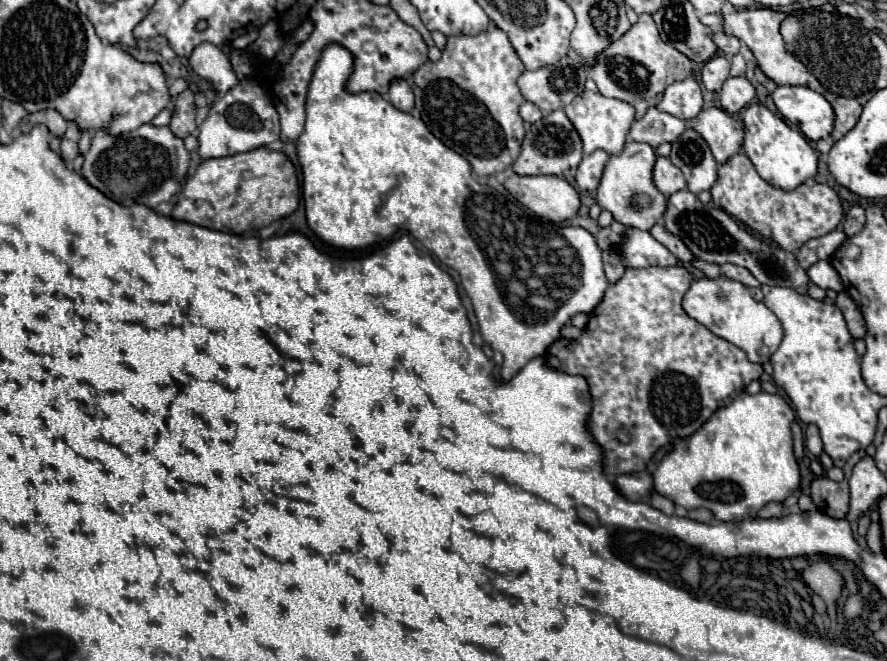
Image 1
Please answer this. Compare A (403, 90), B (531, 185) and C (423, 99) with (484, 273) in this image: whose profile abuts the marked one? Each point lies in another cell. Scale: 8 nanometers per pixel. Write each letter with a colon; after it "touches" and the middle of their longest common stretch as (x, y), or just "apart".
A: touches (397, 108)
B: touches (531, 210)
C: touches (447, 146)

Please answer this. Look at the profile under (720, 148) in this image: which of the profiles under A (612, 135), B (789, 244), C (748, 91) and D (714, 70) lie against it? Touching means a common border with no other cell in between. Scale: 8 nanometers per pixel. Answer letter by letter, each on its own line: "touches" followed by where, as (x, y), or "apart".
A: apart
B: touches (730, 159)
C: touches (726, 111)
D: apart

